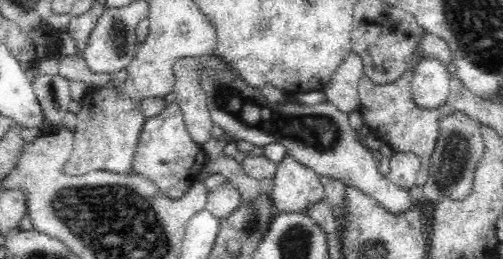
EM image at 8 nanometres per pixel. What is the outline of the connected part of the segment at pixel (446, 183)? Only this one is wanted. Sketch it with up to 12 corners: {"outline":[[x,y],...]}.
{"outline":[[438,120],[424,200],[462,200],[484,156],[480,122]]}

